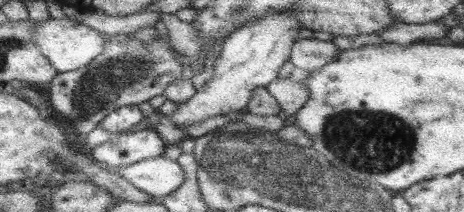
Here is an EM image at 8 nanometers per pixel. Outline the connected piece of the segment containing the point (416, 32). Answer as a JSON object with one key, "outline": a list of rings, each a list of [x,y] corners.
{"outline":[[[398,21],[394,25],[386,27],[380,33],[374,33],[384,39],[385,42],[394,42],[396,44],[406,45],[432,38],[446,38],[448,27],[438,24],[436,21],[430,23],[408,25]]]}

